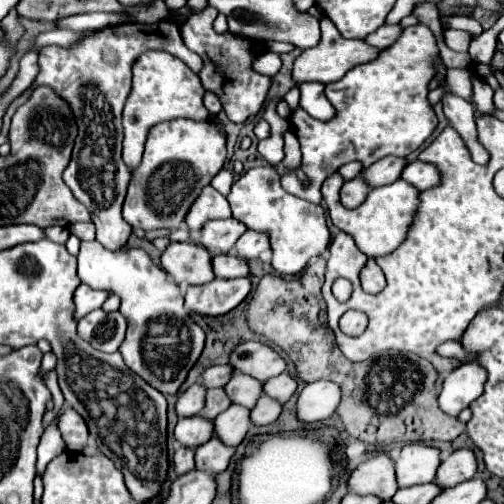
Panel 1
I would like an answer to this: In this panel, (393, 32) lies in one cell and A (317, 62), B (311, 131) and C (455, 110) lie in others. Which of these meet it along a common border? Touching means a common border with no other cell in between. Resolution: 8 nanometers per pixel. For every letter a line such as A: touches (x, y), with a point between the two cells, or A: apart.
A: touches (372, 44)
B: touches (395, 41)
C: apart

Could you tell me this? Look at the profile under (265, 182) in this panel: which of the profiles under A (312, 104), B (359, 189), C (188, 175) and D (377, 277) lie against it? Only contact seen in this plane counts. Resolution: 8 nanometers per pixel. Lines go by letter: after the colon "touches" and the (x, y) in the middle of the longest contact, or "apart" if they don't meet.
A: apart
B: apart
C: apart
D: touches (326, 211)

